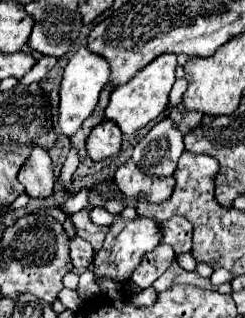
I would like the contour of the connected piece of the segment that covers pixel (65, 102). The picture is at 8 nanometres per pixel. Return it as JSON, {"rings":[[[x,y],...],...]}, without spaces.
{"rings":[[[81,47],[67,63],[65,67],[65,73],[63,73],[63,81],[61,81],[61,103],[59,103],[59,127],[61,127],[61,133],[67,135],[67,137],[73,137],[77,133],[77,129],[81,127],[81,123],[91,115],[91,111],[95,109],[97,101],[99,101],[99,93],[101,89],[109,83],[109,63],[89,51],[87,47]]]}

